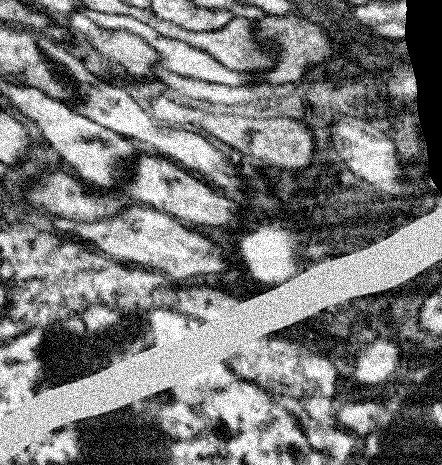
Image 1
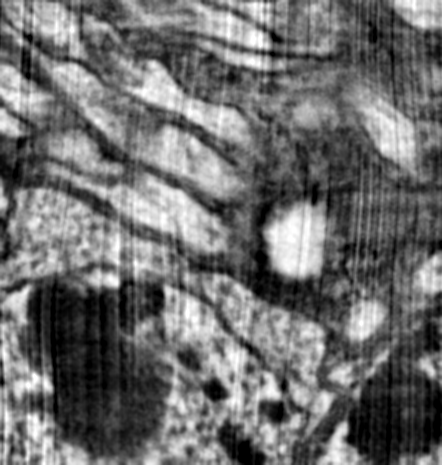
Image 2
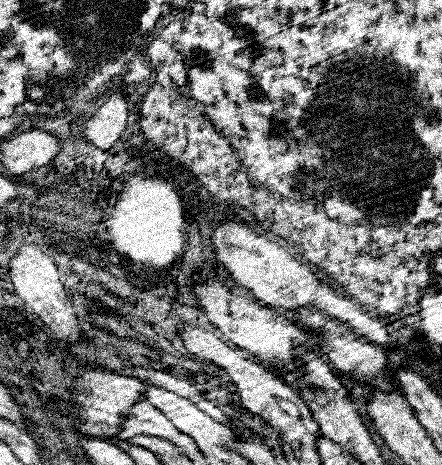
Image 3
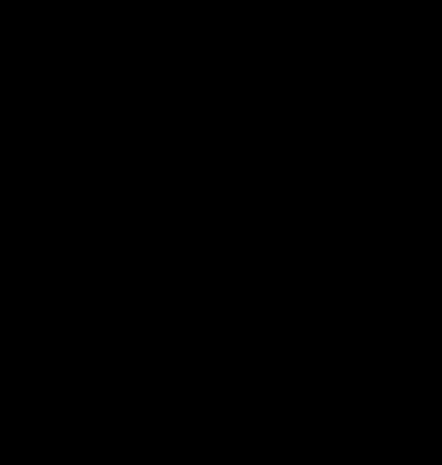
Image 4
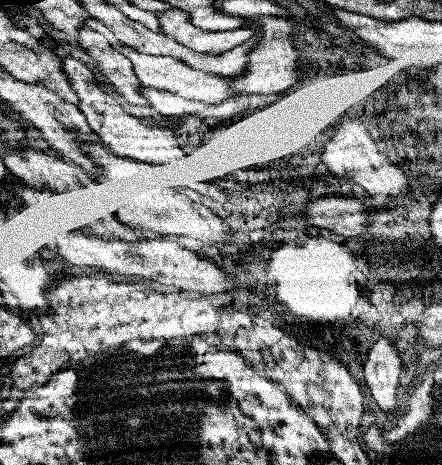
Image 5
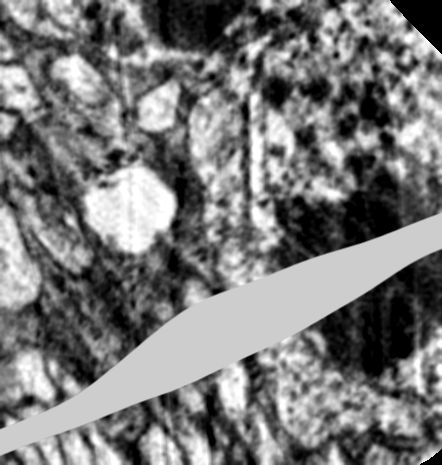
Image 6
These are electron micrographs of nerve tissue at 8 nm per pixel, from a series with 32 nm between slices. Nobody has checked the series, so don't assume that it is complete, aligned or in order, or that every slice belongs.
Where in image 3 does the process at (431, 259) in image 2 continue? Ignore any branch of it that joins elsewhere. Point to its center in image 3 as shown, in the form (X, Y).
(32, 149)

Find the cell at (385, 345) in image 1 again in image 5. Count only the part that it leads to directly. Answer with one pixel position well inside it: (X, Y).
(383, 370)

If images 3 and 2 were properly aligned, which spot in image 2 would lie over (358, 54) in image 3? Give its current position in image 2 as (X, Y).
(127, 450)

